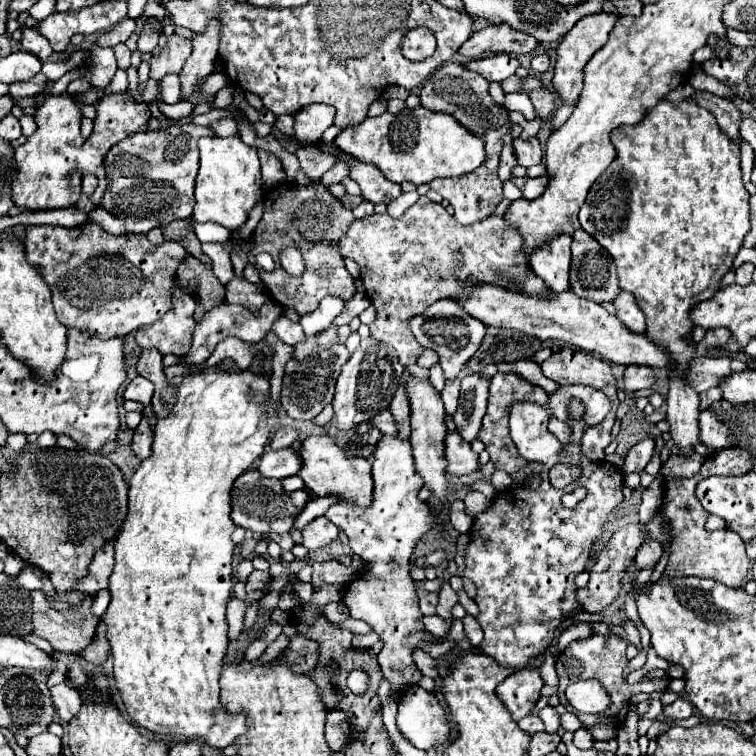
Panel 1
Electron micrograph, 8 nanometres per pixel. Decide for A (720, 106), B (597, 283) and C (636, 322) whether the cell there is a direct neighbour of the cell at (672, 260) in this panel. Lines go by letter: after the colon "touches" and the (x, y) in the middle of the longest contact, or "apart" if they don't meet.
A: touches (715, 120)
B: touches (606, 251)
C: touches (638, 306)

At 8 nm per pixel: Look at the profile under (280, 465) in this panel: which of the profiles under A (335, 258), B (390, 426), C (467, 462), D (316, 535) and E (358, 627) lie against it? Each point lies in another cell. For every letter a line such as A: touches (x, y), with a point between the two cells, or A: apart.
A: apart
B: apart
C: apart
D: apart
E: apart

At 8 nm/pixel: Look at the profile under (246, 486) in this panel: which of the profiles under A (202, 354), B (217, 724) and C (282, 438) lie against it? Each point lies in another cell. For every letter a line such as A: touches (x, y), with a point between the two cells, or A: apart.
A: apart
B: touches (230, 498)
C: apart

